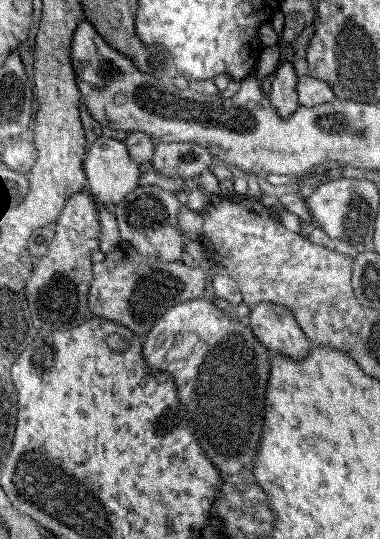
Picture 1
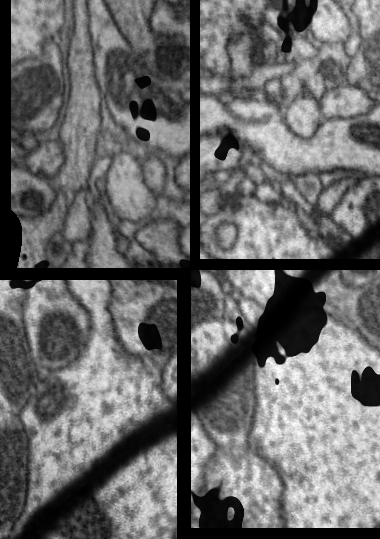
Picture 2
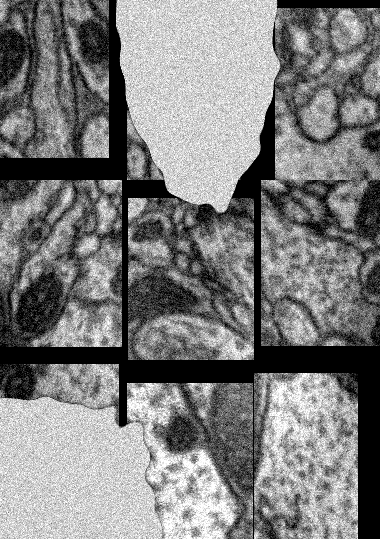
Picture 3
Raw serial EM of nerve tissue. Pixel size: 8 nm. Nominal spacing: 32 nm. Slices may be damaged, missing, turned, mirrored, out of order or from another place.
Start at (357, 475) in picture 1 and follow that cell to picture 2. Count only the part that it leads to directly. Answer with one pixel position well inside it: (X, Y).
(354, 500)

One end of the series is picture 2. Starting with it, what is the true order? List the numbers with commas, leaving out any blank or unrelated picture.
2, 3, 1

